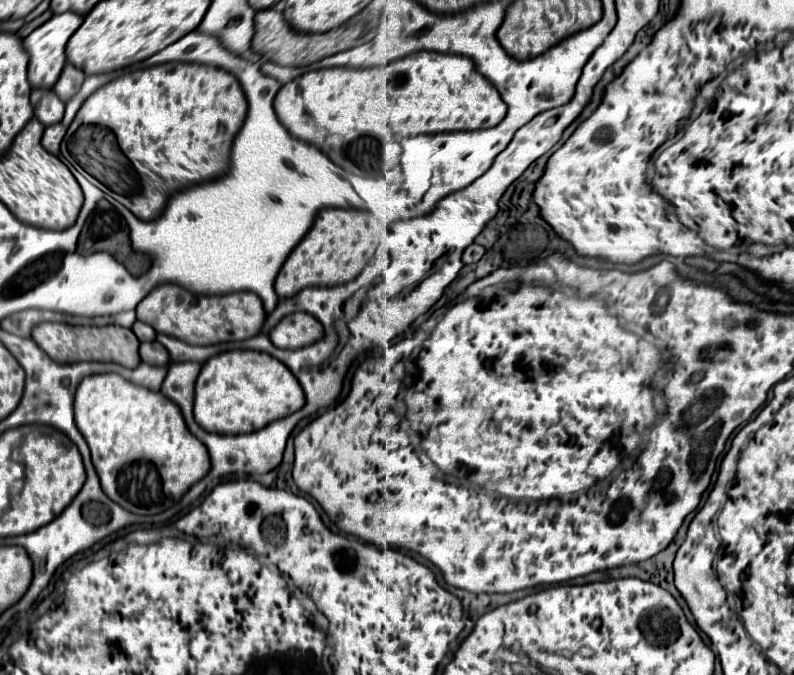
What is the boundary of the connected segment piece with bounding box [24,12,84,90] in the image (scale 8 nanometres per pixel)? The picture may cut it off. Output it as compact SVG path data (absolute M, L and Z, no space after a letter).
M60 14L60 16L52 16L46 24L42 24L40 28L36 28L28 38L24 38L24 48L30 54L30 64L28 64L28 82L32 84L32 88L44 88L50 90L56 80L60 78L60 72L66 64L66 42L68 38L80 28L80 24L84 22L82 16L78 14Z

